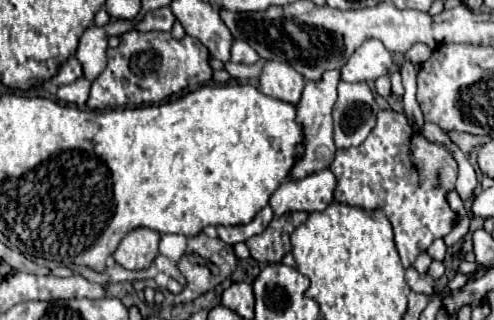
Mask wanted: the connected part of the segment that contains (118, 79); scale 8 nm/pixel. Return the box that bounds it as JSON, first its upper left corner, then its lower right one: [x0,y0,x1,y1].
[87,30,213,110]

